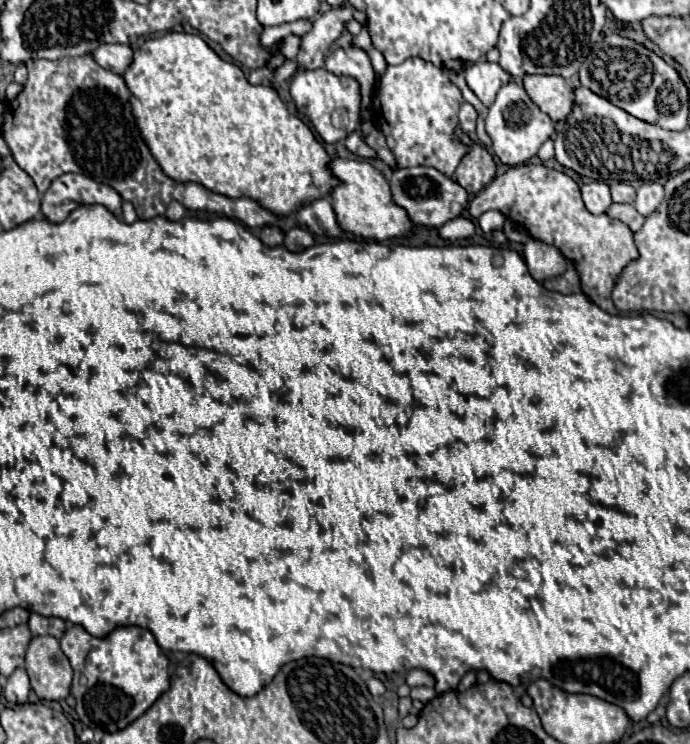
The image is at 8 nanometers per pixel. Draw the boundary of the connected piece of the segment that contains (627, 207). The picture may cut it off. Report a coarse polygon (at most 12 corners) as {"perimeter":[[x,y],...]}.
{"perimeter":[[611,204],[605,214],[633,232],[645,218],[631,204]]}

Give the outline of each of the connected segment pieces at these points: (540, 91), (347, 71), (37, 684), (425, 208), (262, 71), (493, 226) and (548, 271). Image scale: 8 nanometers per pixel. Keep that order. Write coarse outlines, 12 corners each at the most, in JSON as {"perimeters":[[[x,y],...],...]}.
{"perimeters":[[[523,76],[529,98],[555,122],[573,108],[561,76]],[[337,48],[325,68],[361,88],[361,122],[372,117],[375,70],[361,48]],[[35,636],[25,668],[39,698],[65,700],[71,664],[53,636]],[[427,166],[395,170],[395,204],[417,226],[439,228],[467,192]],[[267,66],[249,74],[251,84],[271,84],[273,72]],[[495,210],[483,212],[479,226],[483,232],[503,230],[505,216]],[[533,238],[523,258],[537,282],[561,276],[567,260],[555,246]]]}

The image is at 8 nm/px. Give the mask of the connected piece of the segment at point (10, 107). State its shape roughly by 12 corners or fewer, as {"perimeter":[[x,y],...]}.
{"perimeter":[[27,60],[1,136],[43,196],[67,172],[141,220],[177,200],[255,228],[277,216],[171,180],[123,76]]}

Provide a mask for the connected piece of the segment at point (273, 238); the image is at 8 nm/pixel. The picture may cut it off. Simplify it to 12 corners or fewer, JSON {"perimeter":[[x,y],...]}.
{"perimeter":[[265,226],[261,240],[267,246],[281,246],[283,232],[277,226]]}

